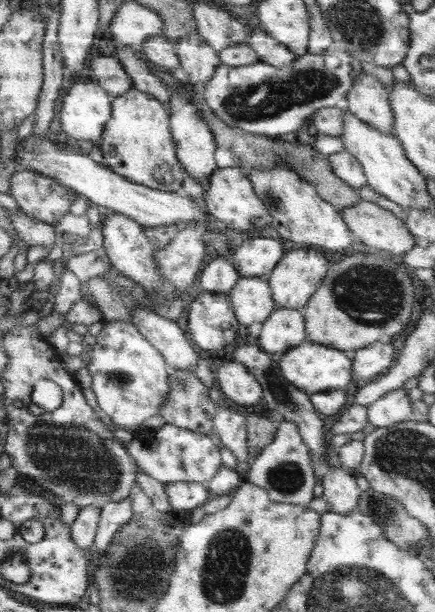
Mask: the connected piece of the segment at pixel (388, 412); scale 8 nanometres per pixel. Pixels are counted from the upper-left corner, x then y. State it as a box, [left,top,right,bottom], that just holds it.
[368,387,413,429]

